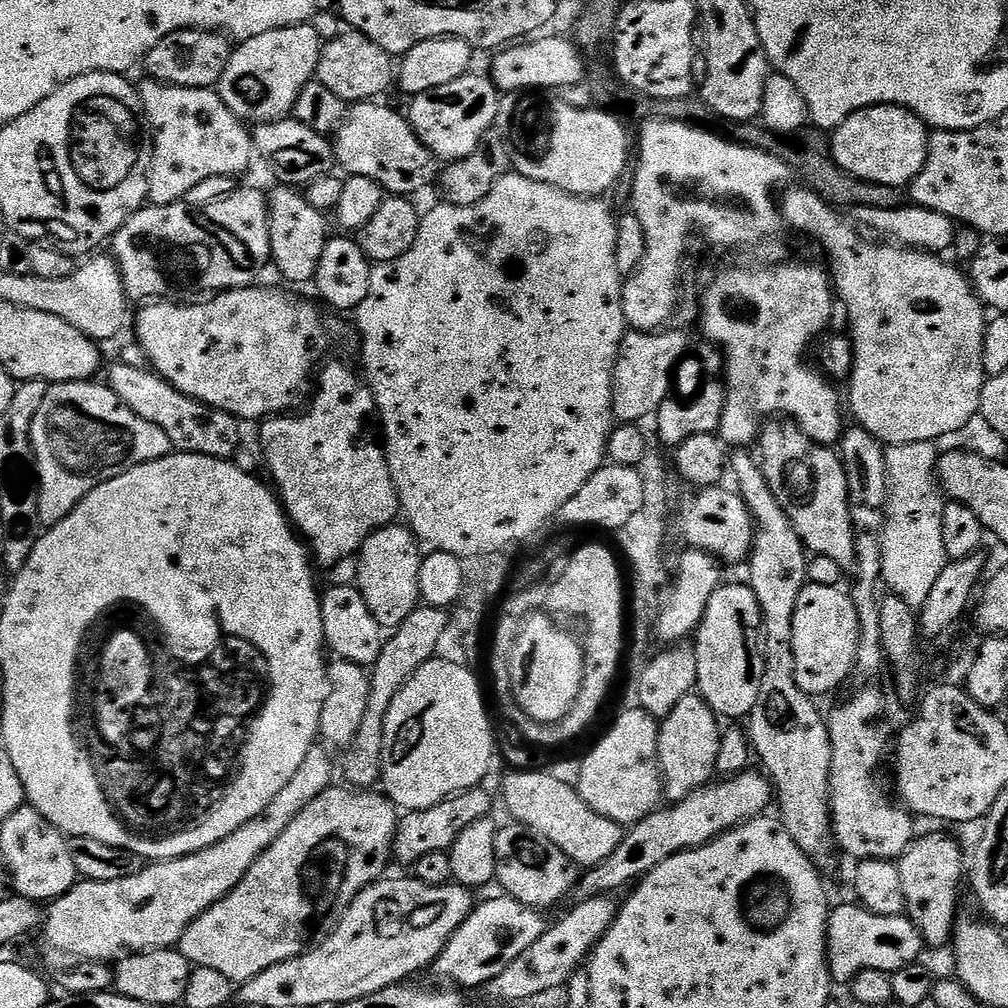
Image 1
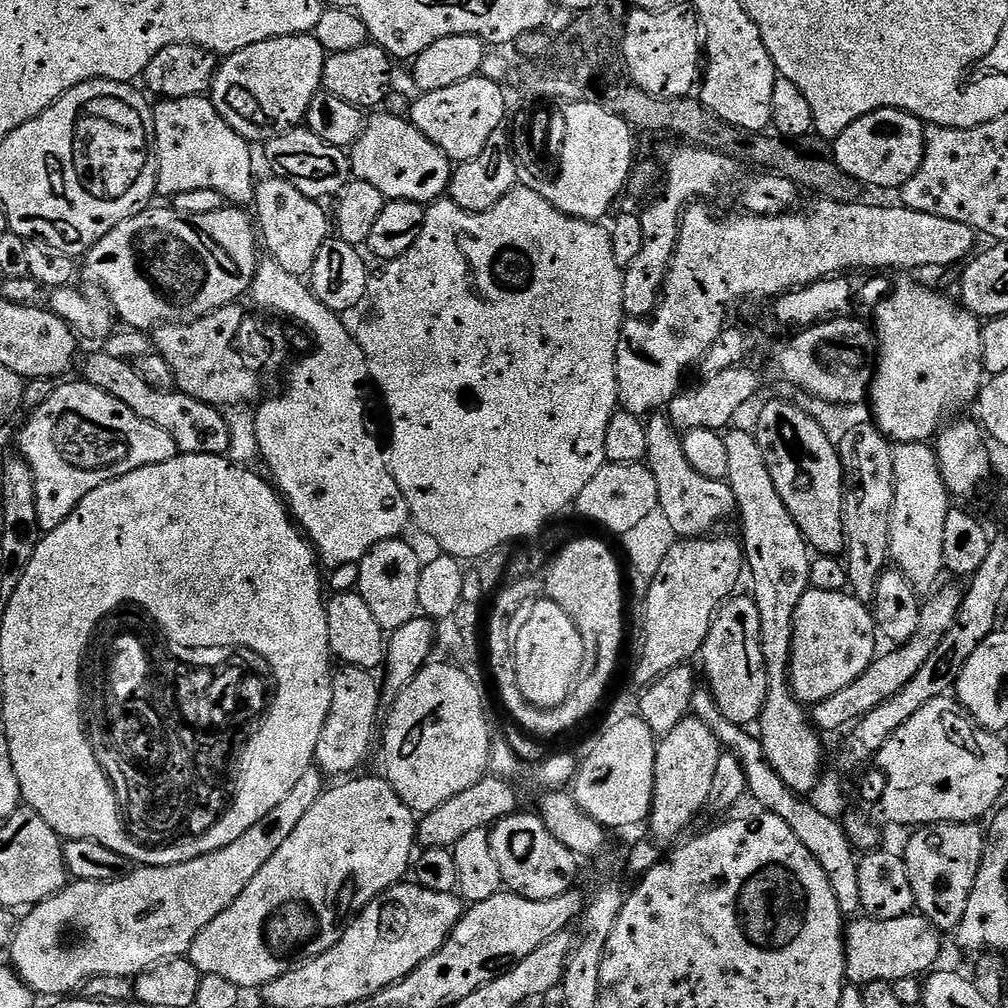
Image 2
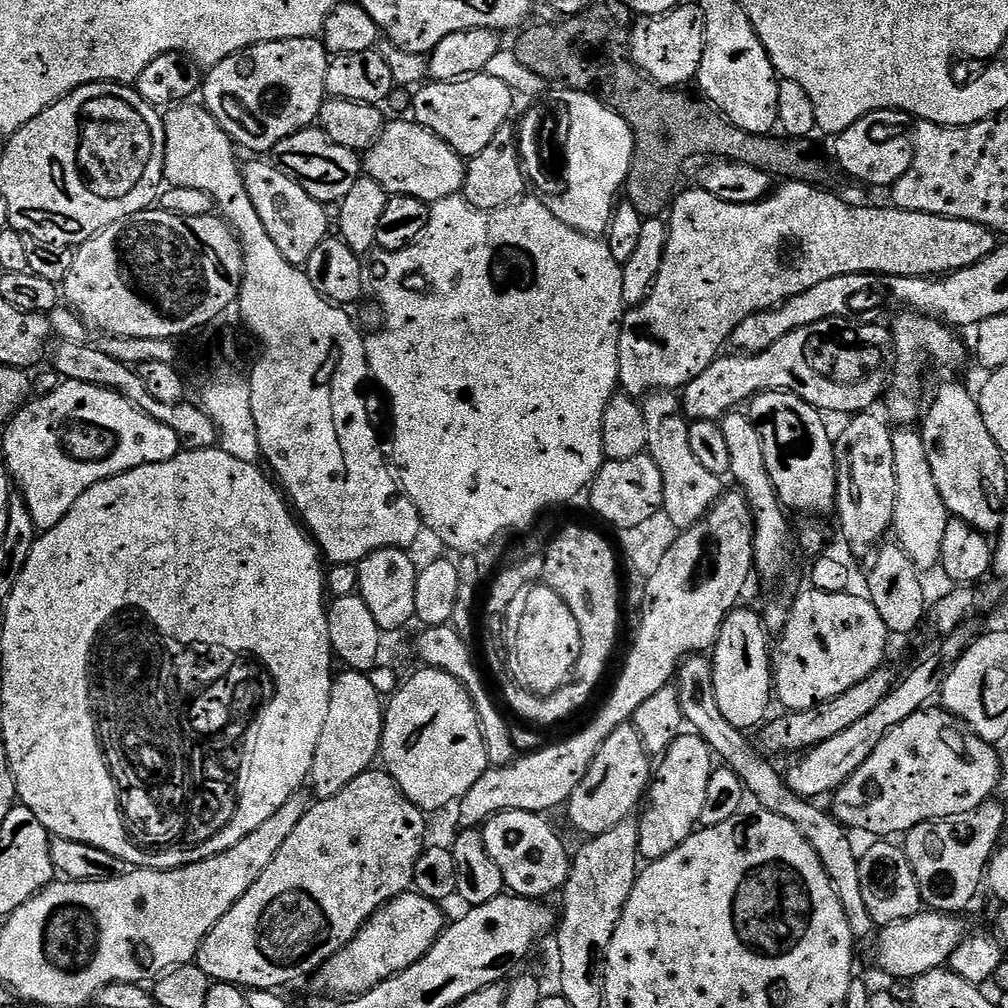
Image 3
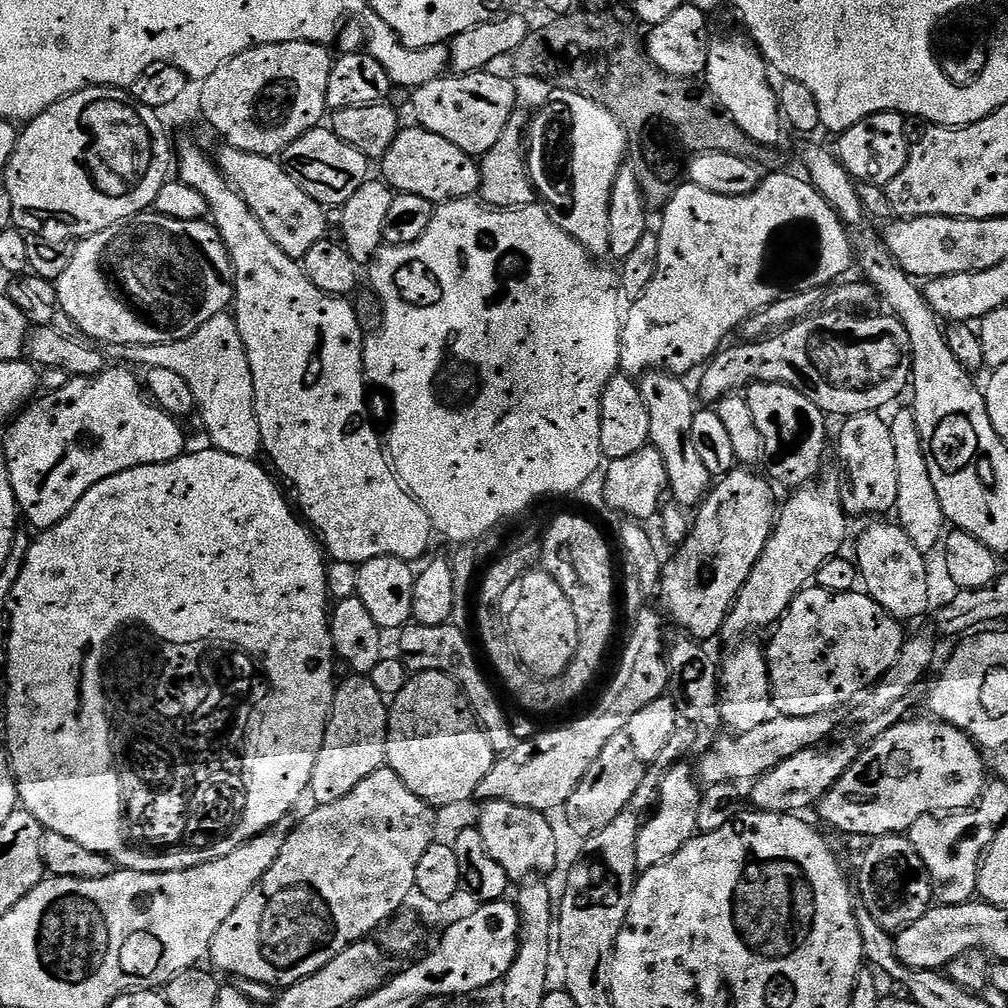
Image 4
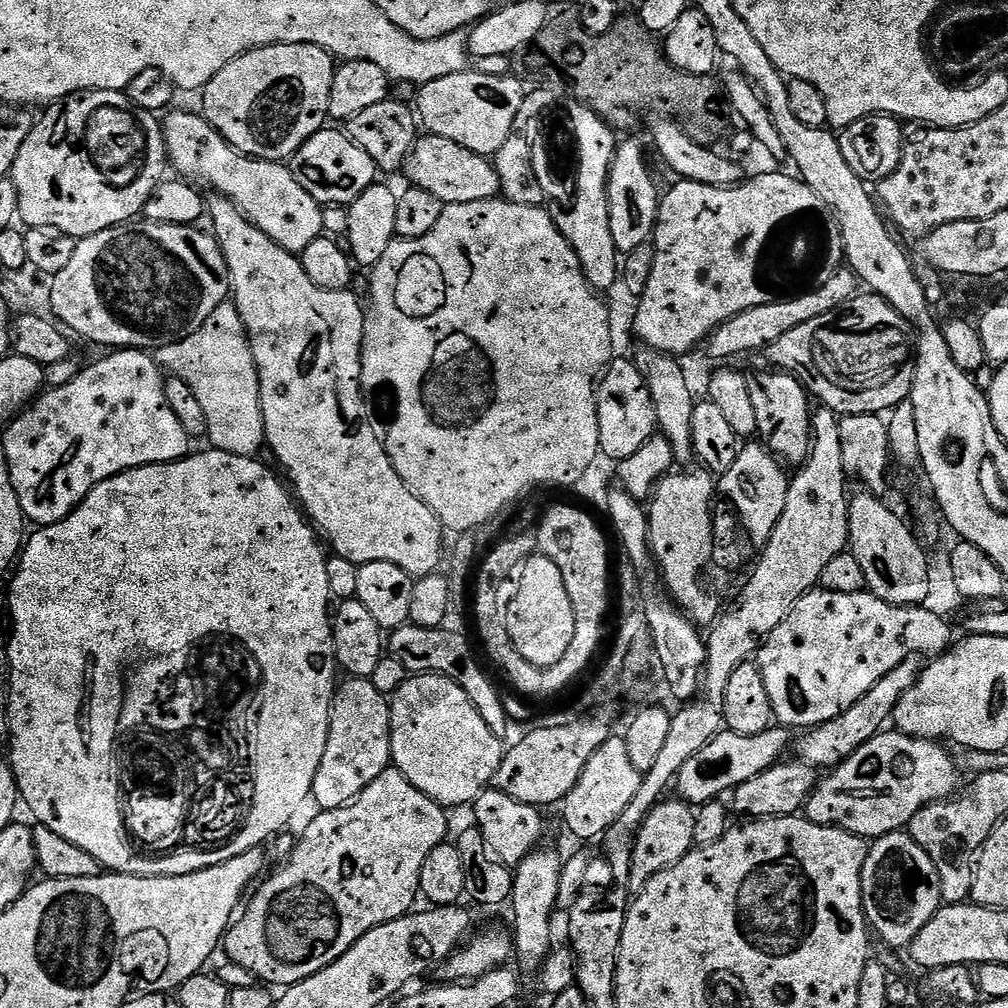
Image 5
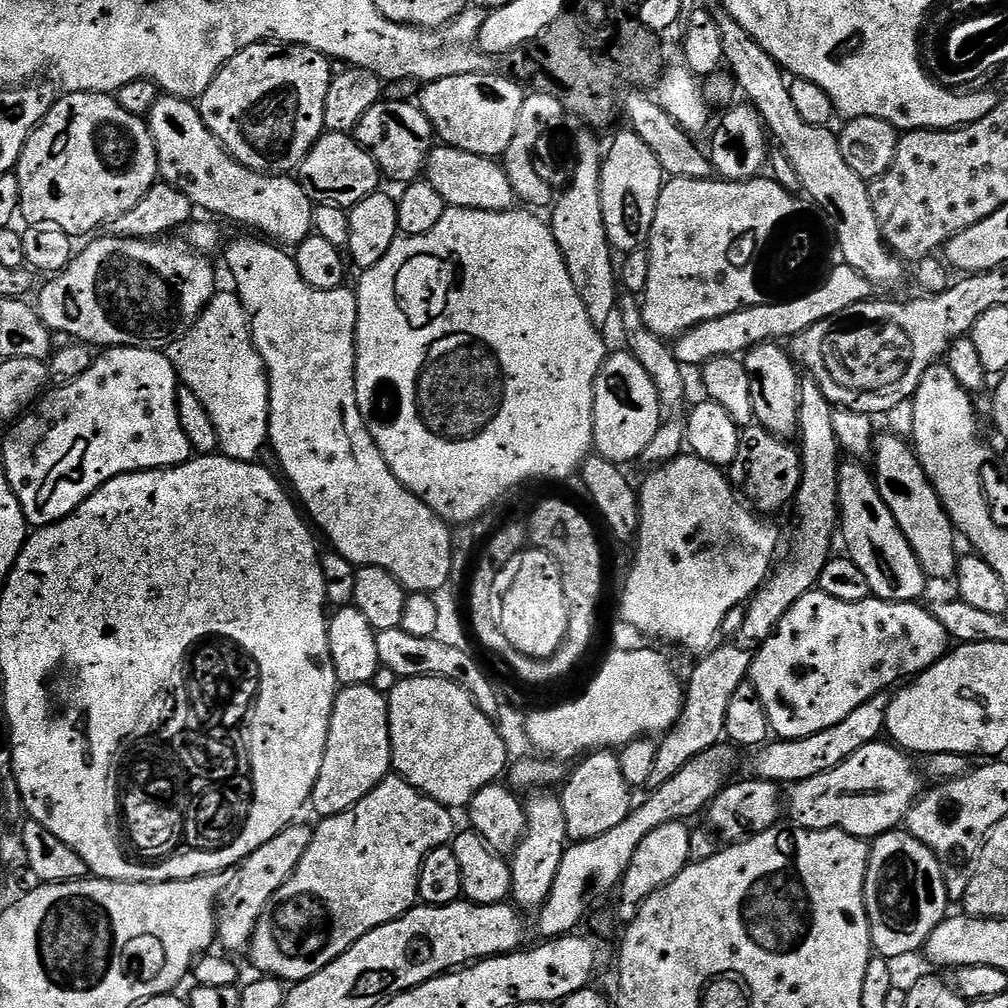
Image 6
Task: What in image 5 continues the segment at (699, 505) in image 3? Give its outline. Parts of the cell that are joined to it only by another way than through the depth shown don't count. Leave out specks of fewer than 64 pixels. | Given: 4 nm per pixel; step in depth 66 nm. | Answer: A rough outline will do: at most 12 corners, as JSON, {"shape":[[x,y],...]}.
{"shape":[[647,346],[644,374],[659,435],[673,461],[692,460],[698,403],[679,359]]}

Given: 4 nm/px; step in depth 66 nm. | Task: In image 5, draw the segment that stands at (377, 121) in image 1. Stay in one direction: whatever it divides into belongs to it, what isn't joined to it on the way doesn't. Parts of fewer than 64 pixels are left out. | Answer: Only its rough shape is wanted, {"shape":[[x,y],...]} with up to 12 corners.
{"shape":[[421,135],[404,161],[411,187],[444,205],[500,196],[495,163]]}

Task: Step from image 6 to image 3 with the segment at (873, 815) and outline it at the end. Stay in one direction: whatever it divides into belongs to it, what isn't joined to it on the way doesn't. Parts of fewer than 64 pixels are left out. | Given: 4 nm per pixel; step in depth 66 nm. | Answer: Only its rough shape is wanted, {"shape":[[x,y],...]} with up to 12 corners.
{"shape":[[940,706],[910,714],[834,815],[876,838],[993,799],[1000,756]]}

